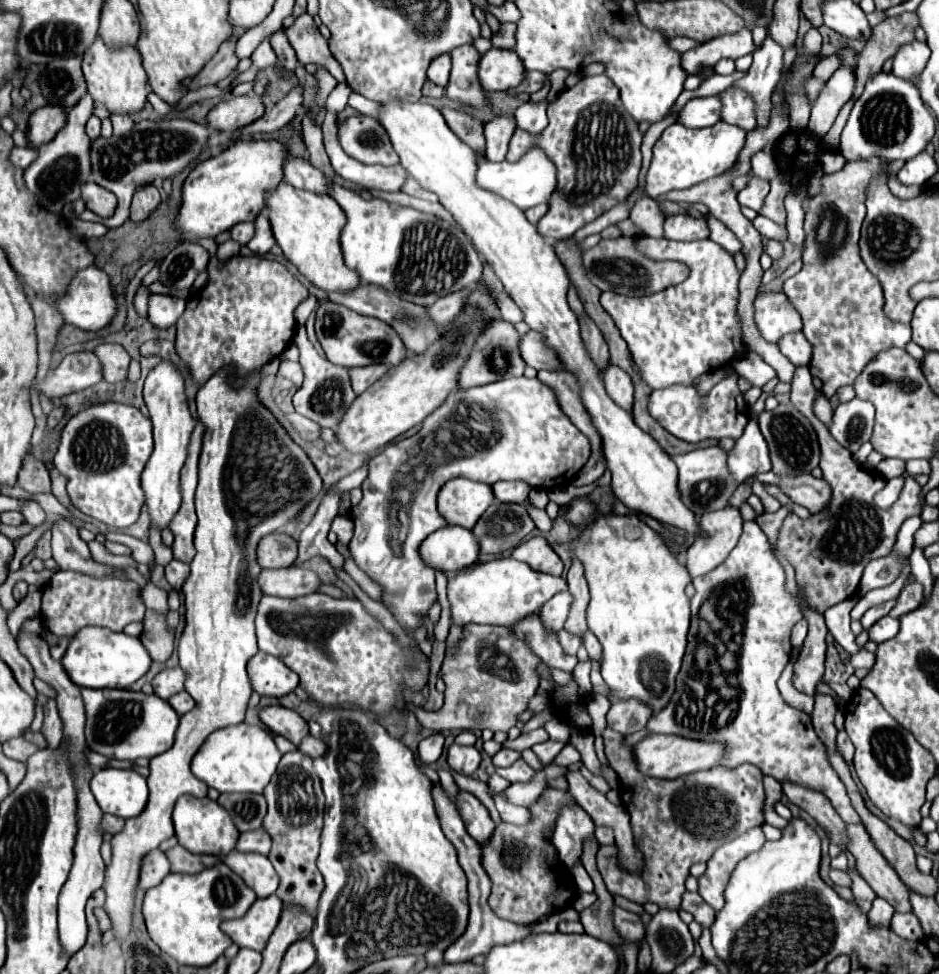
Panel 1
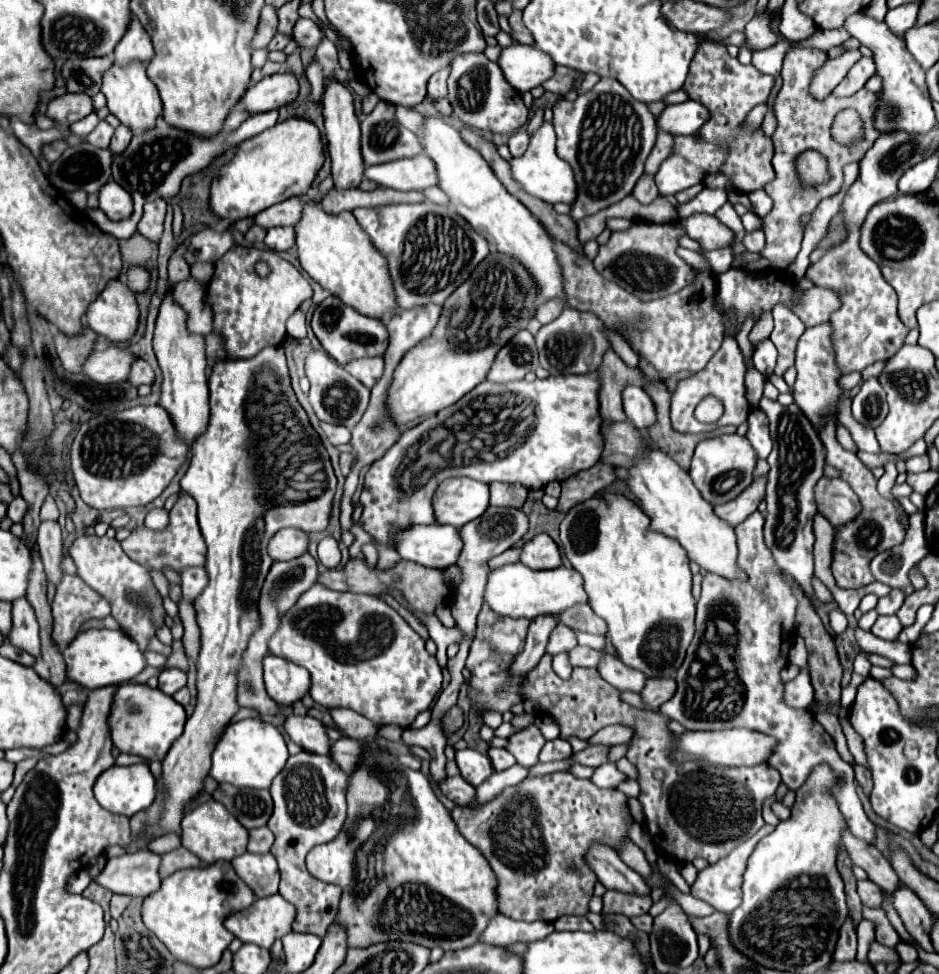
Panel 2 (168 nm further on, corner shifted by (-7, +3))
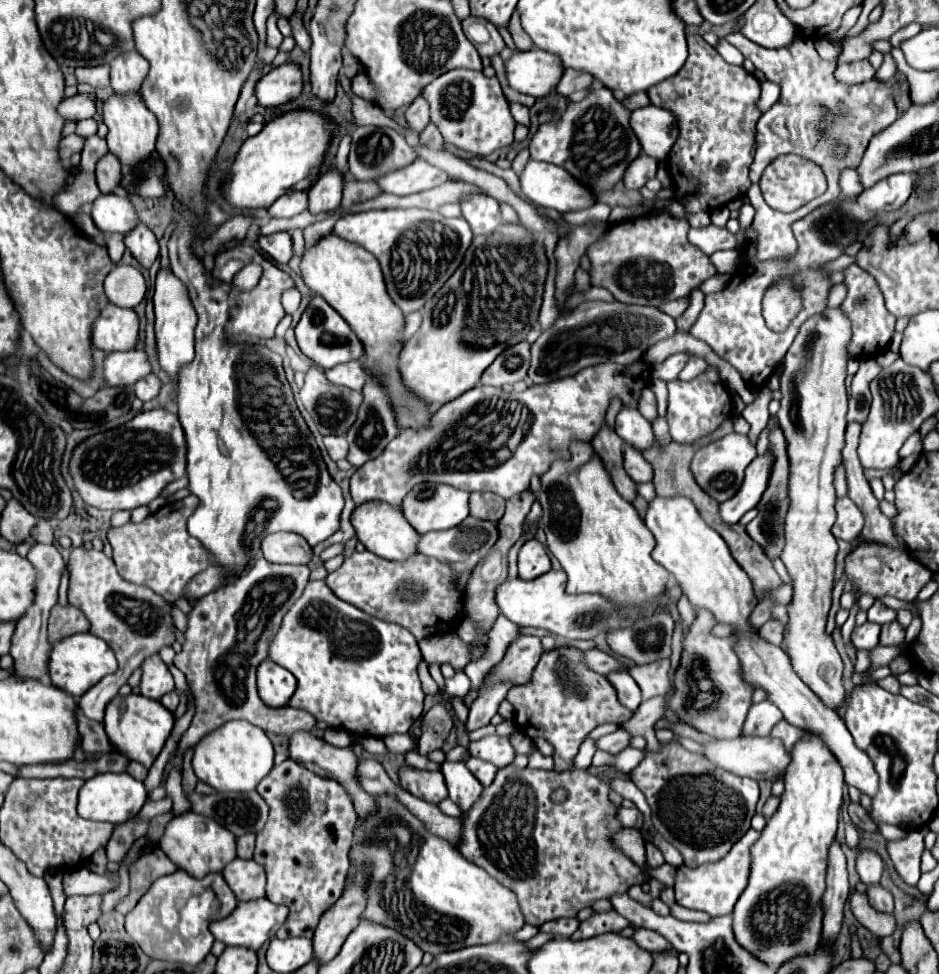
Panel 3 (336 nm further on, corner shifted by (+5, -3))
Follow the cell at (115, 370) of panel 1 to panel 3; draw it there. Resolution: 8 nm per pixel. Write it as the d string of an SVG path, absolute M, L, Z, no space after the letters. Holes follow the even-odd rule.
M148 374L146 378L142 378L140 382L134 384L134 390L136 390L136 396L142 400L142 402L148 402L152 398L156 398L160 394L160 380L158 376L154 374Z

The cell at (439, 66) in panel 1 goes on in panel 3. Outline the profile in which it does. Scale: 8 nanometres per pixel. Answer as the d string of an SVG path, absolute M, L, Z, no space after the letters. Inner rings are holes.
M418 96L418 98L408 106L408 110L404 112L404 116L406 116L406 128L420 134L420 132L428 126L428 122L430 122L428 102L426 102L422 96Z

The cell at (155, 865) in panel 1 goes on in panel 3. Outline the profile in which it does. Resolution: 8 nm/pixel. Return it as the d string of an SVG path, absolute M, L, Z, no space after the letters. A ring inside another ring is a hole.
M78 866L72 868L64 874L62 886L64 886L64 894L66 896L76 896L76 894L104 894L108 890L112 890L112 876L108 874L94 874L90 872L86 866Z

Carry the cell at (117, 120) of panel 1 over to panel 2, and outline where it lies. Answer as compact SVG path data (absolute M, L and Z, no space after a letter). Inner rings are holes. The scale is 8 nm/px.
M120 124L120 126L116 128L116 132L114 132L114 136L112 136L110 150L112 150L114 154L120 154L120 152L124 152L124 148L130 144L130 140L132 140L132 130L126 128L126 124Z

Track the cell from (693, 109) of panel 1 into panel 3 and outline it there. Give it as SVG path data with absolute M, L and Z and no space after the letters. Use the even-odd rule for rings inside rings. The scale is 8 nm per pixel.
M644 106L630 112L630 122L642 152L656 160L664 160L678 136L676 118L658 106Z

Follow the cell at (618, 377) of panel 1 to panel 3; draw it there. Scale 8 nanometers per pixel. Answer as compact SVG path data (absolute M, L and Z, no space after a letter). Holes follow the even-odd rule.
M622 408L616 418L616 434L636 450L652 446L654 434L650 422L636 408Z

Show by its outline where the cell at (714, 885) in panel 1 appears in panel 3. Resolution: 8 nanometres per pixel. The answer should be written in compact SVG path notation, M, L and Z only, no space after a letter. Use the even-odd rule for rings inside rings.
M748 830L734 846L732 850L724 856L724 860L716 860L716 862L708 862L704 866L696 866L696 868L688 868L686 864L676 868L676 876L674 876L674 896L676 902L684 908L690 910L702 910L708 912L710 916L724 916L730 914L738 896L744 892L746 884L748 884L748 874L750 874L750 848L752 844L760 838L760 832L756 830Z

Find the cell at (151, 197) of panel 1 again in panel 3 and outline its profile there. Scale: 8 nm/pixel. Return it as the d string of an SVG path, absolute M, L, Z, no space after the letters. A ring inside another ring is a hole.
M138 224L130 234L126 234L124 244L144 268L150 268L158 258L158 240L144 224Z

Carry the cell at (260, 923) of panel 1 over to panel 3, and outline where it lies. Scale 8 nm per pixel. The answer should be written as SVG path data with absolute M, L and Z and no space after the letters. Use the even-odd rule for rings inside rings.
M268 898L238 902L236 910L222 920L212 922L210 932L226 946L244 946L258 950L264 942L276 936L276 930L284 924L288 908L274 904Z

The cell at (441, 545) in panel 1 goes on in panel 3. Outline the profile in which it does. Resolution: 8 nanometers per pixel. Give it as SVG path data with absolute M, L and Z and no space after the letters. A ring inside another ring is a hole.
M366 502L364 506L356 506L350 516L350 522L356 530L358 540L374 554L386 560L406 560L410 554L416 552L418 532L404 520L400 508L388 506L388 502Z

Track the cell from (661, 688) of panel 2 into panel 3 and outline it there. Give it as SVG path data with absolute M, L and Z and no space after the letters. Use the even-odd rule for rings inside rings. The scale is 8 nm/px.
M670 660L652 662L652 666L634 666L630 668L630 676L642 690L642 698L648 700L652 696L666 696L670 690Z

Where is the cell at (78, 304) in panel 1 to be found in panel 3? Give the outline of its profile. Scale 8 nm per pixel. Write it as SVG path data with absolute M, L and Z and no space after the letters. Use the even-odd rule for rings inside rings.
M108 304L92 330L92 344L106 354L134 350L138 342L140 320L134 310Z

